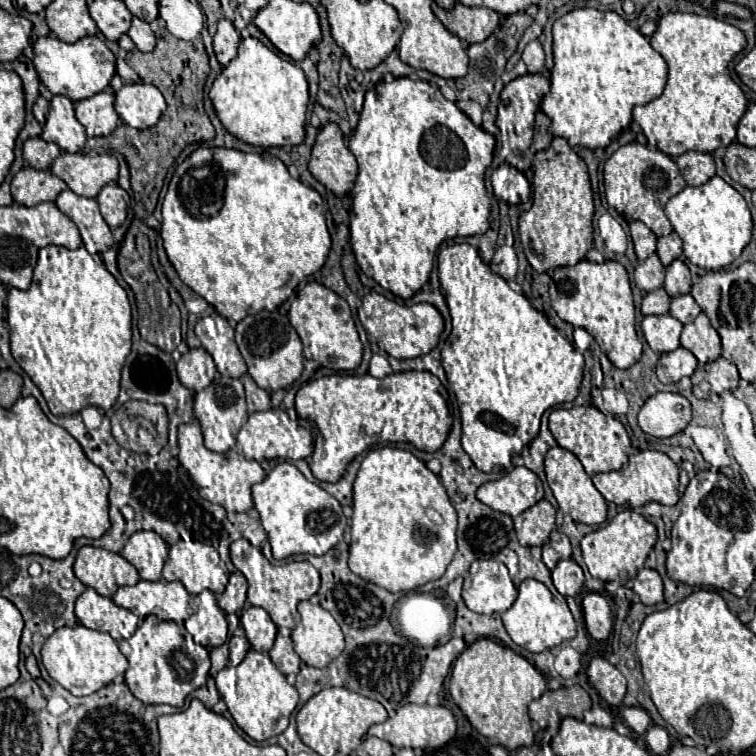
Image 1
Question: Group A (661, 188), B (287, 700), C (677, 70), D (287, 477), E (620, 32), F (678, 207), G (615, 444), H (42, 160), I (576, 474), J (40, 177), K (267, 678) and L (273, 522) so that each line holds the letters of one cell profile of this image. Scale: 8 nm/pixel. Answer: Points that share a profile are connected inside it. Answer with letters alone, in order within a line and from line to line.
A
B K
C
D L
E
F
G
H
I
J

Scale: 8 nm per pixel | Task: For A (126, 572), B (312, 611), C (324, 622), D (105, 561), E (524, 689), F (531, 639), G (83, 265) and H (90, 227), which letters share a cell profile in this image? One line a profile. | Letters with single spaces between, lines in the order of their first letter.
A D
B C
E
F
G
H

